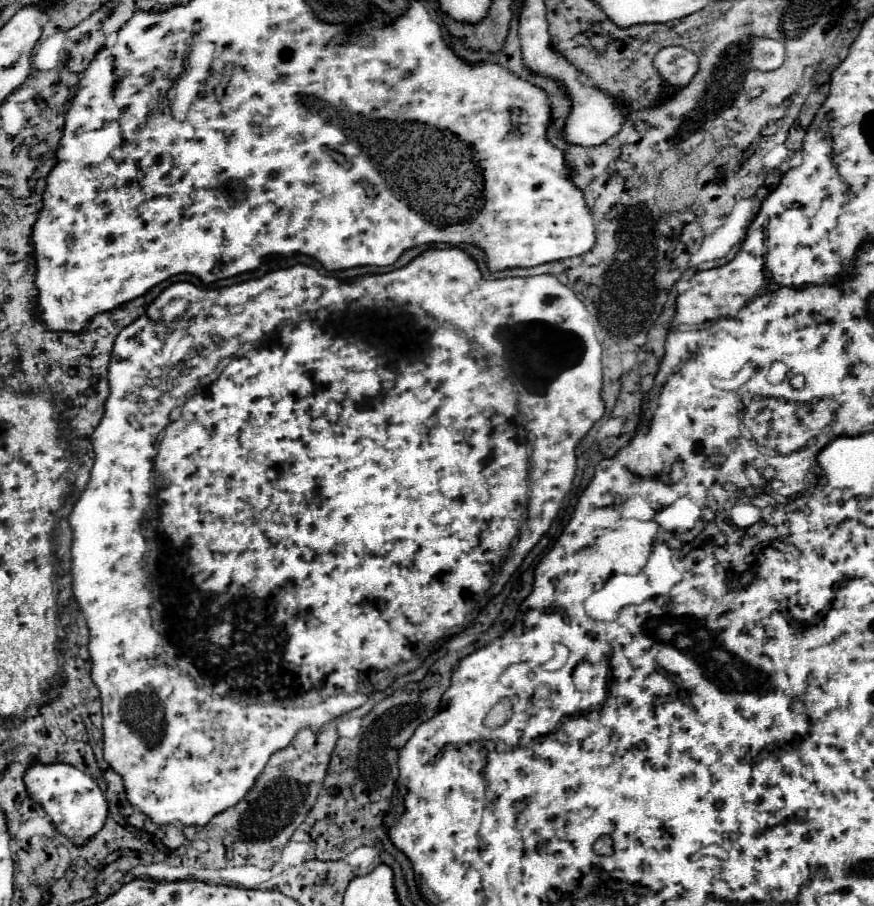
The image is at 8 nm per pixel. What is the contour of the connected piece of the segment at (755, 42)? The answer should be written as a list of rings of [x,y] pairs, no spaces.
[[[751,36],[749,44],[751,44],[753,68],[769,72],[769,70],[775,70],[783,64],[783,56],[785,56],[783,44],[777,44],[775,40],[763,38],[763,36]]]

